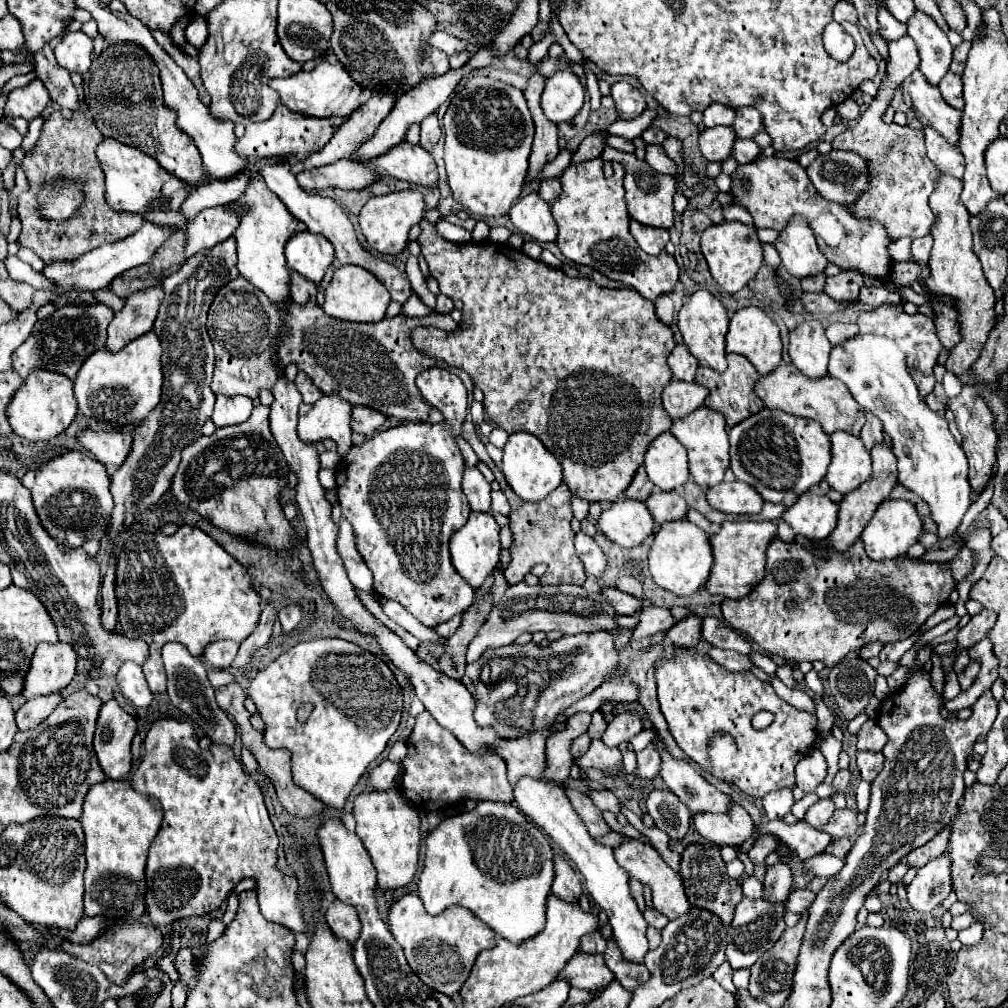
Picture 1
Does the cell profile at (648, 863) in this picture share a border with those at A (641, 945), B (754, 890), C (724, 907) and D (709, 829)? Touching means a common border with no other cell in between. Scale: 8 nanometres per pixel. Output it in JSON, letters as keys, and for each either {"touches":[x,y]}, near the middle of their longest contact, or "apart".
{"A":{"touches":[619,864]},"B":"apart","C":{"touches":[684,888]},"D":"apart"}

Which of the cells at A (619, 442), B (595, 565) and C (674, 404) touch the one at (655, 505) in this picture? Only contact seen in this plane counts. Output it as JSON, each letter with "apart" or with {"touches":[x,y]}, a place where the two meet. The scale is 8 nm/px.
{"A":"apart","B":"apart","C":"apart"}

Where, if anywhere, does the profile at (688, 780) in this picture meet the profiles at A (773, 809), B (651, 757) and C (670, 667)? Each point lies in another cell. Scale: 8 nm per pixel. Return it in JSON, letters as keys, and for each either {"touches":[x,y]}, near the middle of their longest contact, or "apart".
{"A":"apart","B":{"touches":[659,757]},"C":{"touches":[694,764]}}

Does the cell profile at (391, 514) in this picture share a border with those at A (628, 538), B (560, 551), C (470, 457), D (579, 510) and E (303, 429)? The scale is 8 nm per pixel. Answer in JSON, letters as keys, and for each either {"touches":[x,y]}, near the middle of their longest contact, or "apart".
{"A":"apart","B":{"touches":[461,426]},"C":{"touches":[460,451]},"D":"apart","E":{"touches":[347,453]}}

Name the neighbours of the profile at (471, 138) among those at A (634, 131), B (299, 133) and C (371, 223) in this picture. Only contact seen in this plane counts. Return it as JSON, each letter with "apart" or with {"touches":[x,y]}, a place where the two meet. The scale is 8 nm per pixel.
{"A":"apart","B":"apart","C":"apart"}

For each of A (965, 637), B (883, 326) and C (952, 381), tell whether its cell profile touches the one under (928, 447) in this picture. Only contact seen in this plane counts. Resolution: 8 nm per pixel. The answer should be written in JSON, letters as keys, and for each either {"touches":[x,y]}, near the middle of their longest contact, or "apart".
{"A":"apart","B":{"touches":[904,356]},"C":"apart"}

